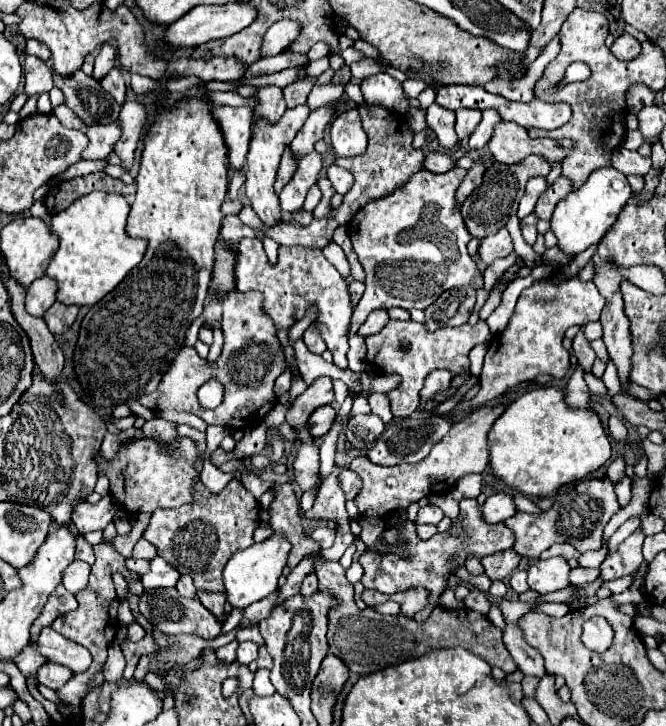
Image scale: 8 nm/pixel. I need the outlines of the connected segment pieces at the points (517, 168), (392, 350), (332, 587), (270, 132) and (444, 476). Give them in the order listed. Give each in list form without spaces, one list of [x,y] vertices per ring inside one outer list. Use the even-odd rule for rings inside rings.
[[[530,155],[528,159],[522,159],[520,163],[516,163],[512,167],[504,167],[502,163],[496,163],[492,157],[486,159],[484,163],[486,163],[486,171],[484,171],[484,179],[482,179],[480,187],[476,187],[476,191],[462,205],[464,223],[470,231],[470,235],[476,237],[476,239],[484,239],[484,235],[496,233],[508,221],[510,213],[516,213],[518,203],[524,195],[526,181],[530,177],[548,175],[552,171],[550,163],[546,159],[540,159],[540,155]]]
[[[390,319],[380,333],[366,337],[366,347],[368,347],[368,361],[374,363],[382,373],[398,373],[402,377],[400,387],[390,391],[388,397],[392,401],[394,417],[410,417],[420,403],[420,387],[424,385],[424,379],[430,371],[448,369],[454,375],[460,375],[470,365],[468,361],[470,349],[480,344],[489,345],[491,340],[492,335],[486,321],[478,321],[474,327],[470,325],[444,327],[440,331],[428,333],[422,323]],[[402,341],[410,343],[410,351],[402,351],[398,347],[398,343]]]
[[[316,557],[314,573],[318,577],[318,589],[328,589],[336,599],[340,599],[340,607],[330,611],[330,625],[328,625],[328,643],[330,653],[340,657],[344,665],[358,675],[368,675],[380,671],[382,665],[398,665],[402,661],[414,659],[424,655],[430,649],[444,649],[444,647],[464,647],[470,653],[482,657],[486,663],[500,667],[504,673],[514,673],[516,663],[508,655],[502,643],[502,629],[494,627],[488,617],[462,609],[444,609],[440,605],[434,607],[432,615],[422,623],[416,623],[412,617],[396,615],[388,617],[374,609],[360,611],[354,603],[354,585],[346,579],[344,567],[338,561],[324,561]]]
[[[299,105],[293,109],[287,109],[284,117],[270,125],[268,121],[258,121],[254,131],[252,131],[252,141],[250,141],[250,151],[248,151],[248,173],[246,173],[246,195],[252,203],[252,209],[258,213],[260,221],[264,225],[274,225],[276,221],[282,221],[282,213],[280,213],[280,201],[278,195],[274,191],[274,181],[276,181],[276,169],[282,157],[282,151],[288,143],[292,143],[294,135],[298,133],[298,129],[304,125],[306,117],[310,115],[310,107],[308,105]]]
[[[492,405],[492,407],[480,407],[460,421],[452,425],[448,435],[436,443],[428,457],[424,457],[420,463],[414,465],[394,465],[394,467],[380,467],[372,465],[364,455],[356,457],[350,465],[354,473],[360,475],[364,487],[358,493],[356,507],[360,515],[364,517],[386,517],[396,511],[408,509],[410,503],[420,501],[422,497],[428,497],[428,493],[446,493],[450,491],[456,481],[468,473],[482,473],[488,463],[488,431],[496,417],[504,411],[504,405]]]

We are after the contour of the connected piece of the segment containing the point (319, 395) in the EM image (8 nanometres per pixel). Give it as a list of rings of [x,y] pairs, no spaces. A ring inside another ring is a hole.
[[[318,377],[290,407],[290,411],[286,413],[286,421],[292,427],[304,427],[308,423],[308,417],[312,415],[312,411],[320,405],[332,403],[332,379],[330,377]]]

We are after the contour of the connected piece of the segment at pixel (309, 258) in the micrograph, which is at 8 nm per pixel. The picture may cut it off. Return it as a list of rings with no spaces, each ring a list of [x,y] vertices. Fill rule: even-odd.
[[[242,239],[236,245],[236,289],[238,291],[260,291],[264,295],[262,307],[272,317],[278,329],[286,329],[304,317],[306,307],[316,303],[318,307],[318,329],[322,339],[328,345],[328,351],[334,355],[334,365],[340,369],[348,367],[348,327],[352,317],[348,285],[342,275],[326,261],[320,249],[308,247],[280,247],[278,263],[270,265],[264,253],[262,241]]]

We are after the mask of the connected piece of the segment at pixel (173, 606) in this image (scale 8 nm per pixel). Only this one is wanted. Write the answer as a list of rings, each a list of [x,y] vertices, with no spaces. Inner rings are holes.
[[[168,589],[168,591],[144,591],[140,595],[138,609],[150,621],[150,625],[156,631],[160,631],[164,635],[170,635],[170,637],[182,635],[182,633],[194,633],[194,635],[200,635],[204,639],[212,639],[212,637],[220,635],[220,623],[216,621],[216,617],[208,609],[204,609],[198,599],[180,597],[176,589]]]

